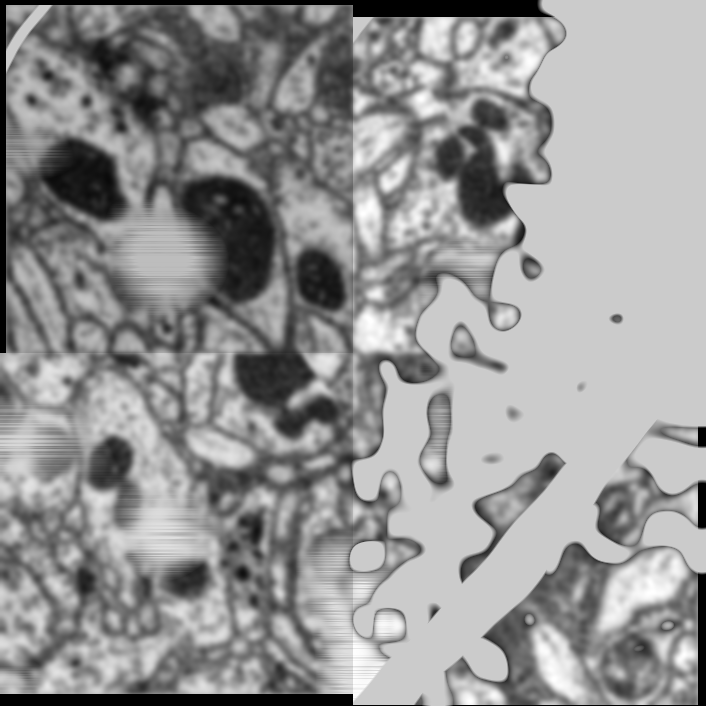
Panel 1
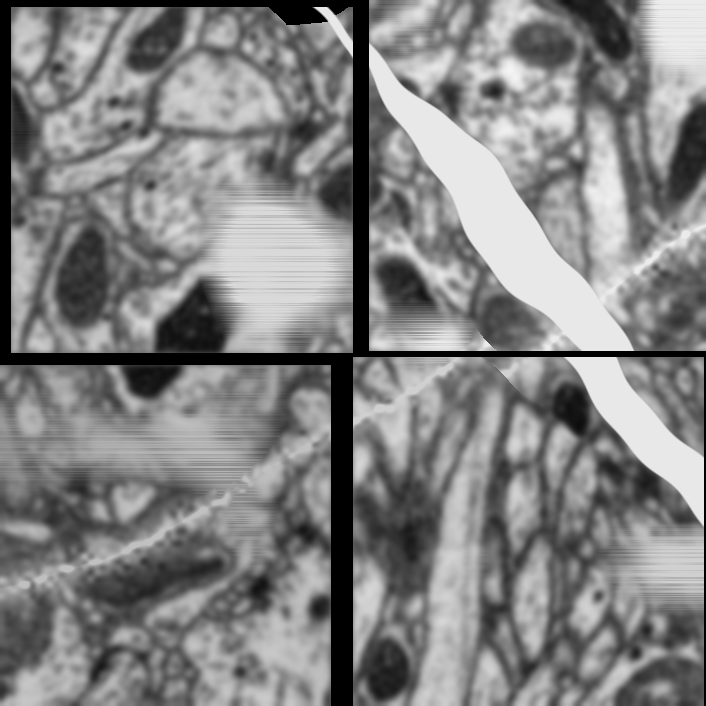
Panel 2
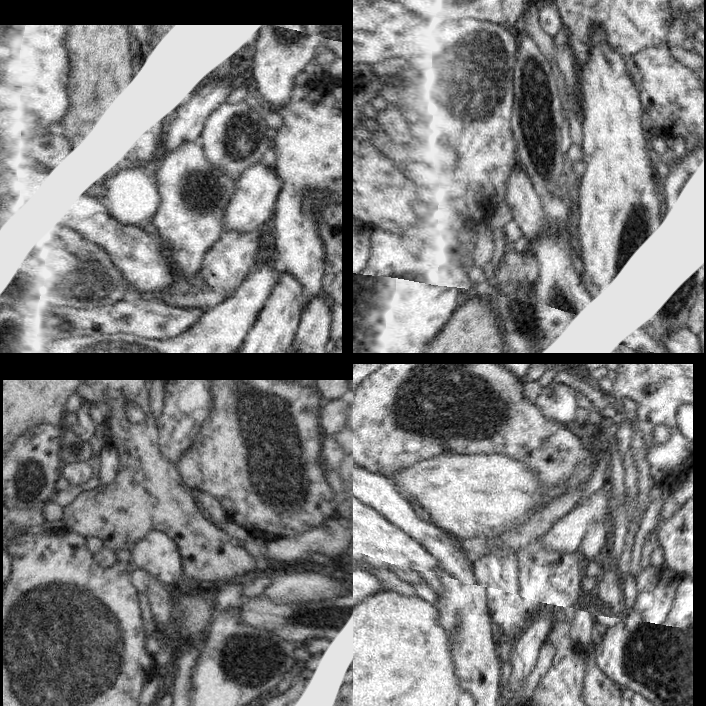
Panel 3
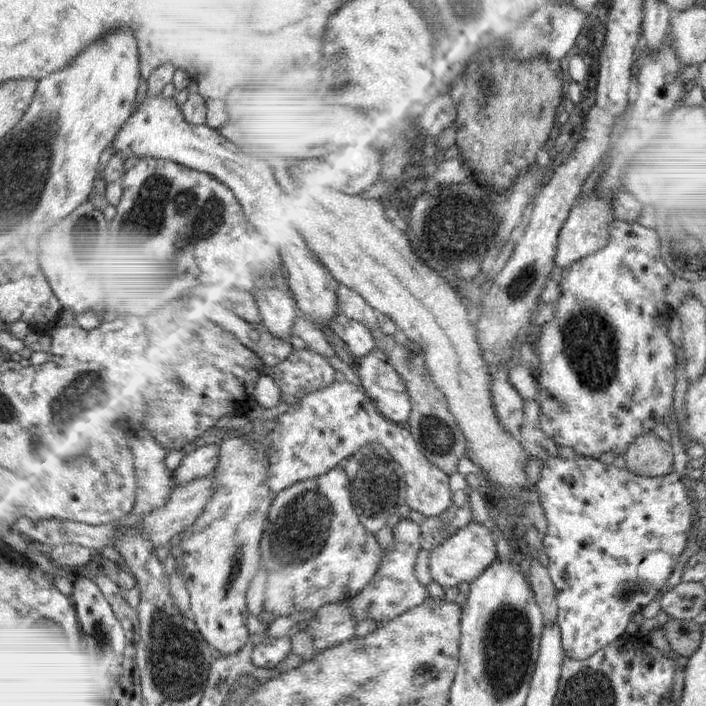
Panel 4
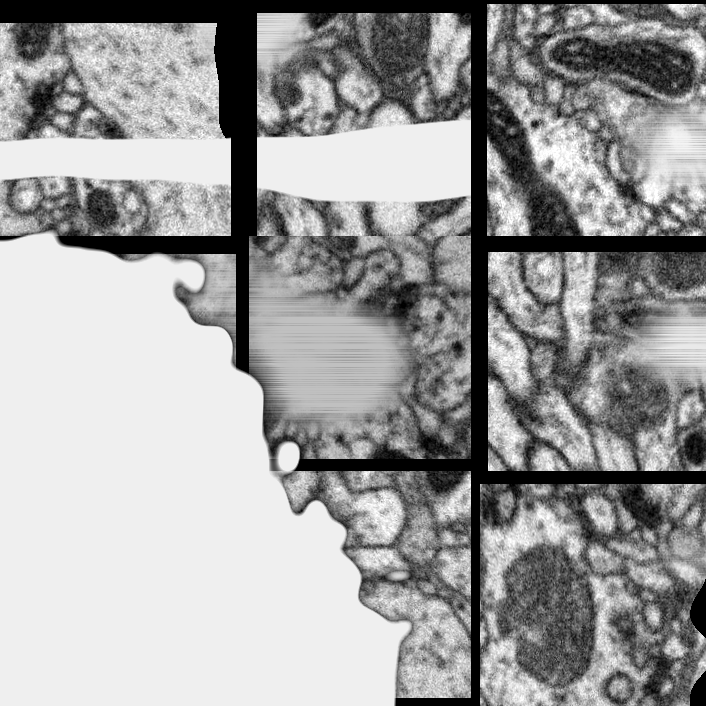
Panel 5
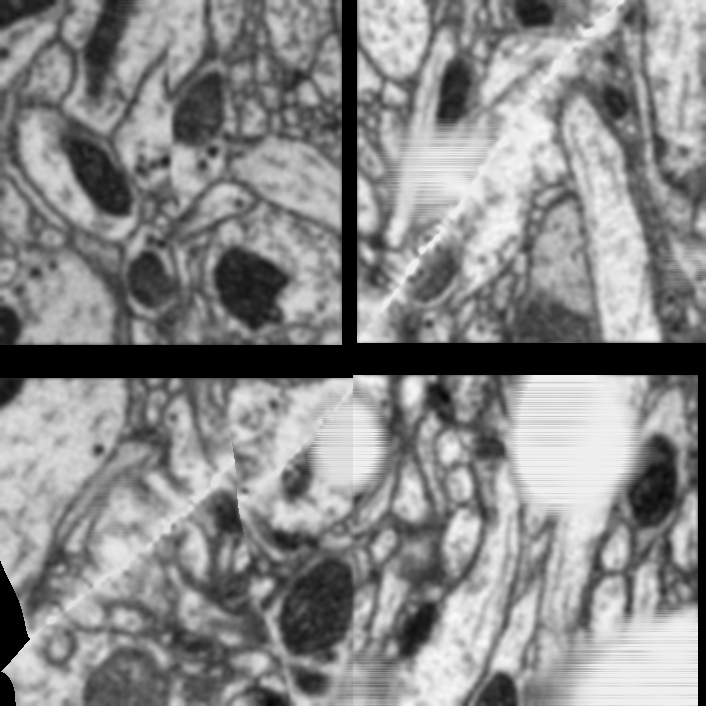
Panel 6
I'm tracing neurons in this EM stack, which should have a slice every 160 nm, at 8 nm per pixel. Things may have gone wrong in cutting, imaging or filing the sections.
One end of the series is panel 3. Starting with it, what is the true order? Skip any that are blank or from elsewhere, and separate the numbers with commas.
3, 5, 2, 6, 1, 4

